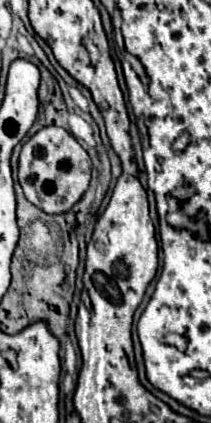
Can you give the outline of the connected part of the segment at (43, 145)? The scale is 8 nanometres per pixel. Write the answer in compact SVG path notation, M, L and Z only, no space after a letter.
M59 126L41 128L35 136L31 136L21 150L19 156L19 184L25 192L25 198L41 208L47 214L63 214L71 210L91 180L91 158L85 148L75 140L71 132Z

